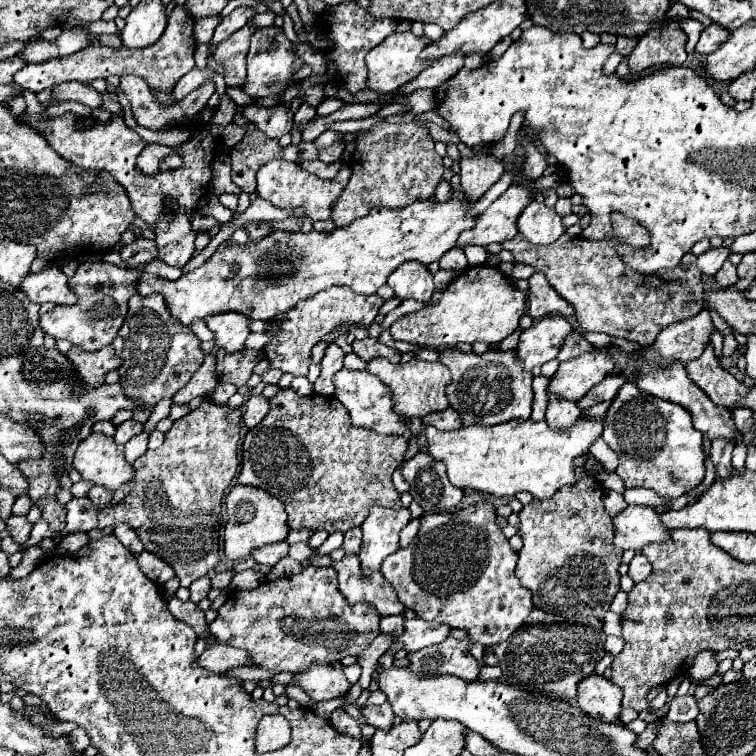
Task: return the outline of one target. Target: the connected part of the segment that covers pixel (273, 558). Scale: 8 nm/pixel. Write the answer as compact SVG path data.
M276 542L276 544L268 544L264 548L258 548L258 552L252 554L252 558L258 562L258 564L264 564L264 566L274 566L282 556L288 554L288 544L286 542Z

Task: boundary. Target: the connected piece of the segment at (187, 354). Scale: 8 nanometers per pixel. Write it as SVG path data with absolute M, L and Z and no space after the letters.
M138 294L132 296L128 320L124 320L124 326L114 338L112 348L122 360L118 368L120 386L124 394L136 402L136 408L132 410L136 422L146 422L154 406L164 398L172 398L180 388L184 388L204 362L200 338L190 328L184 328L174 316L170 316L160 294L150 294L146 298Z

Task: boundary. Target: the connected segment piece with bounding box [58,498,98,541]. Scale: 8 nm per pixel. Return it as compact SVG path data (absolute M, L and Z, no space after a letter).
M72 498L68 502L68 516L66 516L66 528L59 533L58 541L64 534L74 530L92 530L98 526L98 508L88 498Z

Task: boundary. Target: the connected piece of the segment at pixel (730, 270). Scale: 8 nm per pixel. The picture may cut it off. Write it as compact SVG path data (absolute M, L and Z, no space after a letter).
M726 260L724 262L724 266L716 272L716 284L720 286L720 288L726 288L726 286L732 286L732 284L736 284L738 282L738 274L736 274L736 266L730 262L730 260Z

